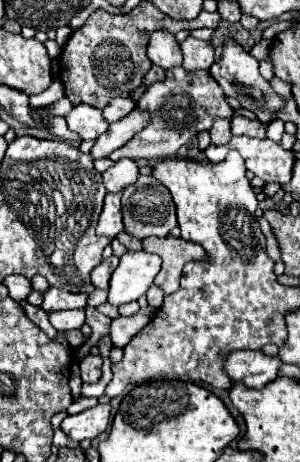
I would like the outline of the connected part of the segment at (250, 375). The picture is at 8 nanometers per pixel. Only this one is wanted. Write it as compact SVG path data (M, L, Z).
M234 351L226 359L226 373L232 381L242 381L248 387L262 389L274 381L280 371L280 357L266 355L262 351Z

